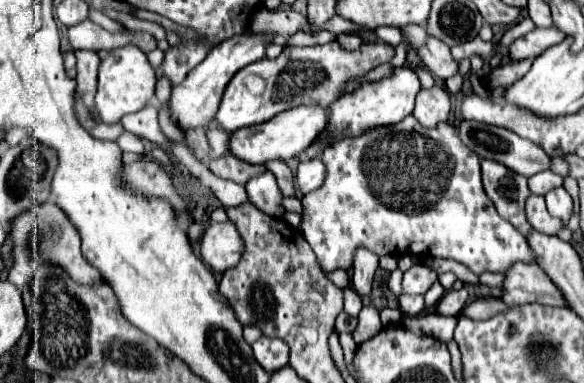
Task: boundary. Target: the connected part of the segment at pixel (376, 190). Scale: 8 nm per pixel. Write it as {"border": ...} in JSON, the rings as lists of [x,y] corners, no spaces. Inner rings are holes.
{"border":[[[408,116],[408,118],[404,118],[402,122],[398,122],[394,126],[374,126],[372,130],[366,130],[364,134],[360,134],[356,138],[340,138],[340,140],[332,142],[322,152],[322,162],[326,166],[326,180],[324,180],[324,184],[318,190],[308,192],[302,198],[302,214],[304,214],[304,218],[302,218],[300,230],[302,230],[304,238],[306,238],[306,242],[312,246],[312,250],[314,250],[314,254],[316,254],[316,258],[318,258],[318,262],[320,262],[324,272],[330,272],[330,270],[336,270],[336,268],[342,268],[342,270],[352,268],[352,258],[354,258],[358,246],[366,246],[366,250],[372,250],[376,256],[386,256],[386,254],[406,256],[406,254],[410,254],[410,256],[420,256],[420,258],[426,258],[426,256],[450,258],[450,260],[456,260],[456,262],[468,266],[474,274],[482,274],[486,270],[488,272],[504,272],[514,262],[532,262],[532,258],[534,258],[530,248],[528,248],[528,244],[526,244],[526,238],[508,220],[500,218],[500,214],[492,206],[490,198],[486,196],[486,192],[482,188],[480,160],[466,144],[460,142],[460,138],[456,134],[456,128],[452,124],[440,122],[438,126],[428,128],[428,126],[422,126],[414,116]]]}

